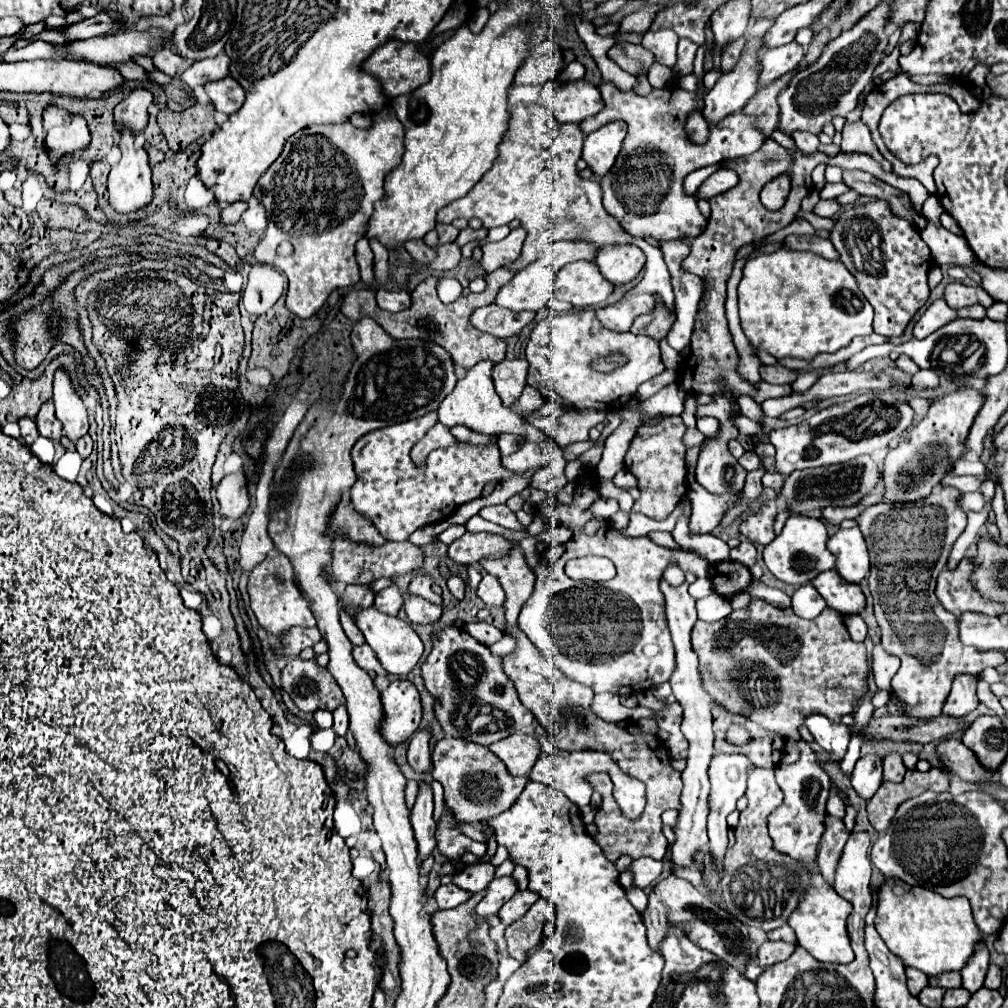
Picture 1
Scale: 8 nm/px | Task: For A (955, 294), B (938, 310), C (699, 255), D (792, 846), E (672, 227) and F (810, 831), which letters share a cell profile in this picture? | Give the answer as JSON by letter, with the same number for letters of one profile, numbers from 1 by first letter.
{"A":1,"B":2,"C":3,"D":4,"E":5,"F":4}

